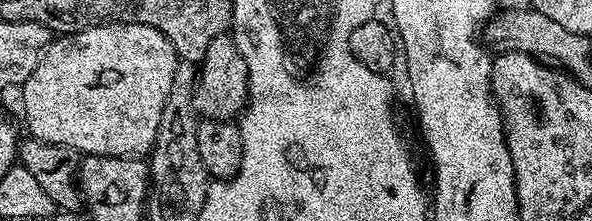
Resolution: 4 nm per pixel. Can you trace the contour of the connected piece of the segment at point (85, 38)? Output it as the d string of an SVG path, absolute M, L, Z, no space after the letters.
M114 21L107 25L95 25L77 33L66 33L57 36L48 47L48 52L38 63L38 67L30 75L30 79L22 86L24 92L24 117L28 120L28 133L38 138L46 145L65 145L75 149L77 154L93 157L139 157L151 154L152 144L156 142L158 127L162 119L162 107L170 95L170 83L174 79L174 71L178 64L178 54L175 47L158 31L149 25L139 25L129 21Z

